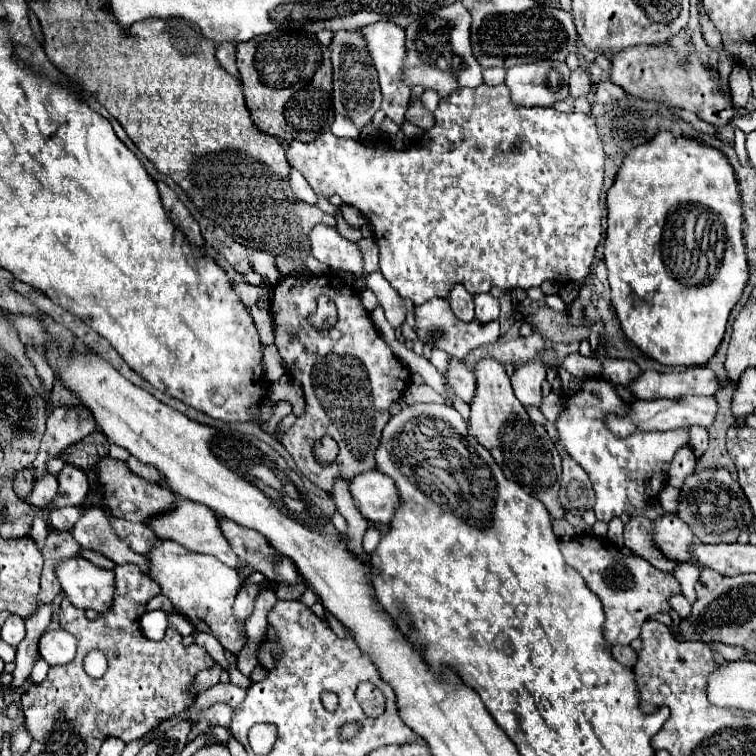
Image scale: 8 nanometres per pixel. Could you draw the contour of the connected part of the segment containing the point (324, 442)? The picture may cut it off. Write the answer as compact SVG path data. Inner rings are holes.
M321 437L315 441L315 447L313 447L313 455L319 463L327 465L327 463L333 463L335 457L337 457L337 445L331 437Z

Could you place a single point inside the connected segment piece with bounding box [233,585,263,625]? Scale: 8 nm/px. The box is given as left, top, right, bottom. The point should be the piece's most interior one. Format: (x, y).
(243, 606)

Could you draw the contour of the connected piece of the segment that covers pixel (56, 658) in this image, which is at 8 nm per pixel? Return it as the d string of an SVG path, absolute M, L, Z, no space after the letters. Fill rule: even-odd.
M65 629L47 631L39 639L39 653L49 665L65 665L75 657L75 637Z

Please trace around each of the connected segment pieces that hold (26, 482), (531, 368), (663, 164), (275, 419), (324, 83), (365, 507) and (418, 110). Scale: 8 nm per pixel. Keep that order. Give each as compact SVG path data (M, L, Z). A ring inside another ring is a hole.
M23 469L23 471L17 471L15 477L13 477L13 489L19 497L25 497L31 493L31 487L33 487L33 473L31 469Z
M527 361L521 367L515 367L511 377L511 385L515 397L523 405L537 405L541 403L541 383L545 381L545 365L541 361Z
M669 131L659 133L659 137L653 137L651 143L639 145L639 149L631 149L627 153L627 161L623 161L623 169L619 169L617 179L613 187L607 191L607 239L605 239L605 265L609 271L609 285L611 285L611 305L615 307L615 313L621 321L621 329L631 345L641 349L647 357L659 361L661 365L669 367L689 367L689 365L703 365L707 363L715 351L719 349L725 333L725 325L729 319L729 313L733 305L741 299L743 287L747 285L749 279L749 269L747 269L747 259L745 259L745 245L743 245L743 235L741 235L741 223L743 223L743 213L741 213L741 197L737 189L737 179L733 173L733 167L729 165L727 157L709 145L703 145L695 139L685 139L685 137L673 137Z
M287 401L277 403L277 405L275 405L275 415L273 415L271 421L269 421L269 429L267 429L267 433L271 433L271 429L275 429L275 425L277 425L285 415L289 415L289 413L291 413L291 405L289 405Z
M273 31L251 41L237 43L237 67L247 109L255 127L283 141L313 141L323 131L329 131L333 113L333 79L329 47L321 45L307 31ZM291 101L291 123L285 117L285 107Z
M381 471L361 473L351 483L351 495L359 503L359 511L371 523L389 523L399 509L399 491L393 479Z
M411 99L409 107L407 107L407 113L405 113L405 119L417 127L421 127L423 131L431 129L433 127L433 113L429 109L423 107L421 99Z

